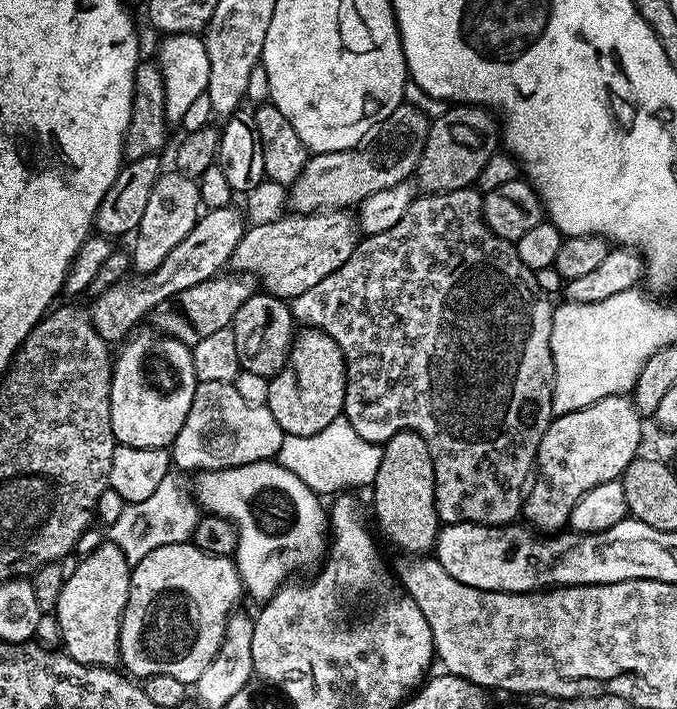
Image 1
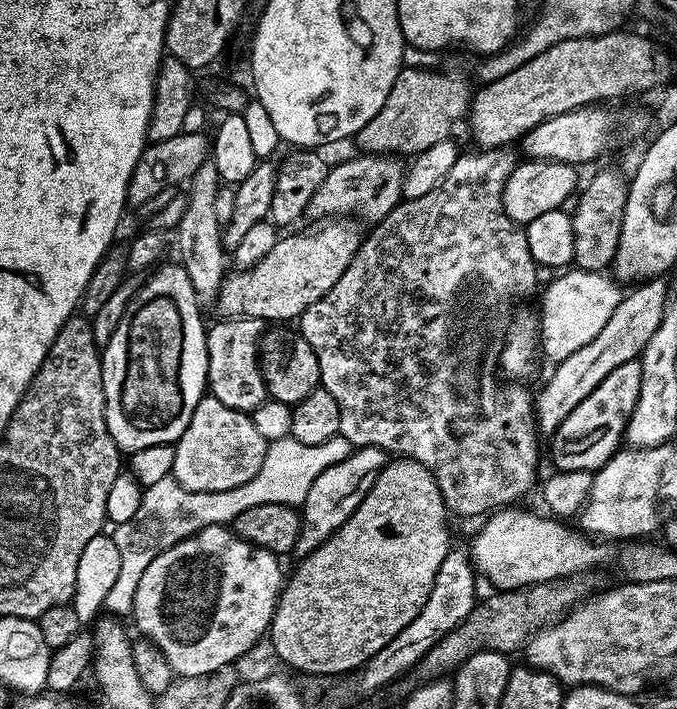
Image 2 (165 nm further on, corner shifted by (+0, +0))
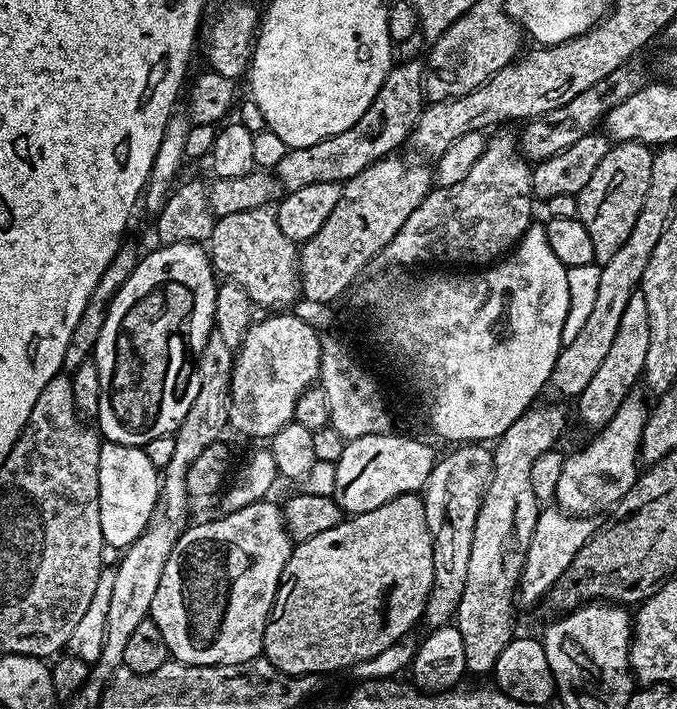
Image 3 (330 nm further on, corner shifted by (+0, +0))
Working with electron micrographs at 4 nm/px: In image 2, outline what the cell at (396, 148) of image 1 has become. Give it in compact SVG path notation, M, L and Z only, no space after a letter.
M401 67L398 78L392 80L390 94L384 97L382 110L355 133L357 149L374 156L415 158L422 150L430 150L434 142L449 139L452 127L467 117L474 92L458 73L440 71Z

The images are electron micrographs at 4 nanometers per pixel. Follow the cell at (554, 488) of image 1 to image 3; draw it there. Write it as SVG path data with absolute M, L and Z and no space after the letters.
M636 291L626 302L626 310L622 313L622 322L618 322L618 334L614 334L614 342L606 354L602 366L598 366L594 378L586 382L586 390L575 401L580 411L580 420L588 428L599 430L604 428L610 418L622 406L622 402L633 391L632 388L644 375L646 350L650 347L650 317L646 315L646 298L642 298L640 291Z

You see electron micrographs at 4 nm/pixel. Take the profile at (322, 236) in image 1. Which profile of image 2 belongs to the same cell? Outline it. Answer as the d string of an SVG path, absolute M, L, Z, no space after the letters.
M355 155L349 160L342 161L341 164L333 163L329 167L326 178L322 181L322 186L318 186L318 190L314 190L314 198L310 198L308 203L306 216L309 221L312 219L316 220L312 222L323 222L329 218L352 217L357 221L365 220L368 226L375 226L400 205L404 194L405 165L394 156Z

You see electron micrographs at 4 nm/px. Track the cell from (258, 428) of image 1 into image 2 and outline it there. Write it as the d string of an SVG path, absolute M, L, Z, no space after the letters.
M205 394L190 414L190 426L175 443L172 475L191 492L221 492L242 486L262 470L262 458L266 458L269 441L258 434L251 415L218 402L211 394Z

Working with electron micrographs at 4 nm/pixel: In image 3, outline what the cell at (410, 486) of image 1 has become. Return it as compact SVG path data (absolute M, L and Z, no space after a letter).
M409 494L388 500L378 510L355 513L351 518L341 519L334 530L325 530L323 534L314 534L314 538L299 541L293 547L292 557L284 568L284 579L280 582L280 589L276 591L276 603L272 605L272 615L268 618L268 625L264 631L263 659L271 662L278 671L285 676L310 676L325 674L324 672L340 672L351 670L358 662L366 658L374 658L386 650L386 646L396 644L409 635L408 631L417 623L421 623L424 607L434 582L434 550L432 549L432 535L426 526L424 502L419 495Z

